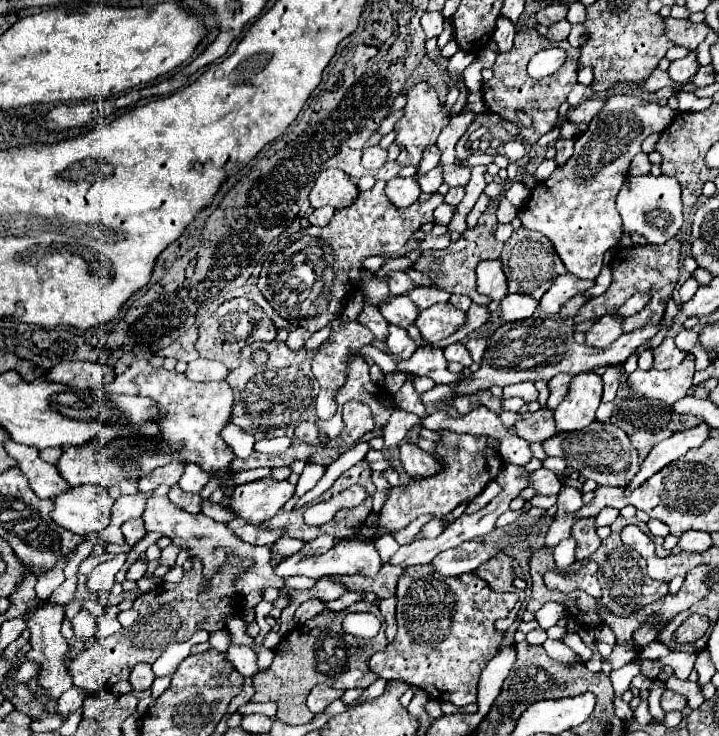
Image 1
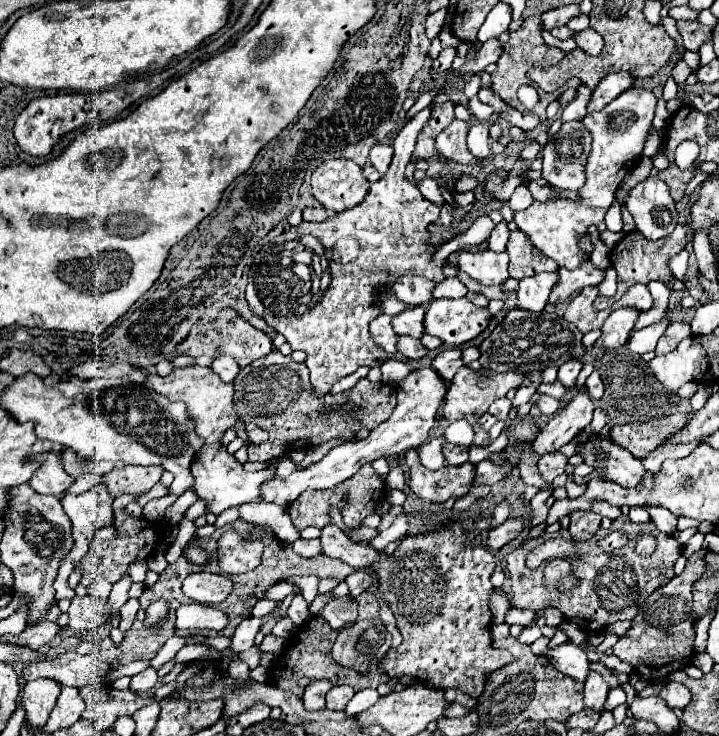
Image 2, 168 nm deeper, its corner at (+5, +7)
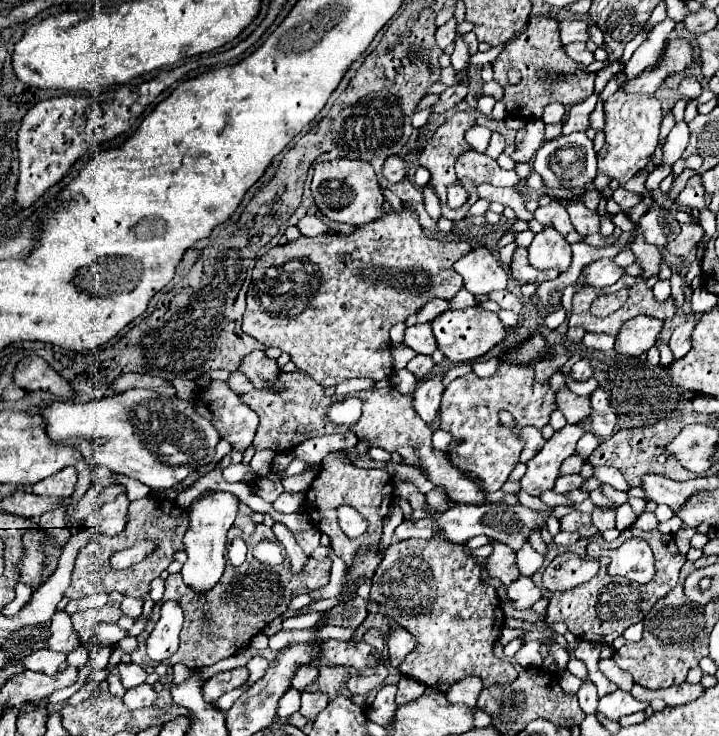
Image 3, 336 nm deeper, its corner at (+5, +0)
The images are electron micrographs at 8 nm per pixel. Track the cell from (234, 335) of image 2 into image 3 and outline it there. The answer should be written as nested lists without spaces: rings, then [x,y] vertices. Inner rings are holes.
[[[252,351],[250,355],[246,355],[246,359],[242,359],[238,371],[242,371],[256,387],[264,389],[276,379],[280,367],[274,359],[268,359],[264,351]]]

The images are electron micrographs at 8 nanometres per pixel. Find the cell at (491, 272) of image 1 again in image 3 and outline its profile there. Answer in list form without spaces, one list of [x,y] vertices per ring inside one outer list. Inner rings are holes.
[[[486,247],[472,249],[458,263],[454,263],[454,269],[462,275],[464,287],[474,295],[506,289],[508,283],[508,275],[502,263]]]

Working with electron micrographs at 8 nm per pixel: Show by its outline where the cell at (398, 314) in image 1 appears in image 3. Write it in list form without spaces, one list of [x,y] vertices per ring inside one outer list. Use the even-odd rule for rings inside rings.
[[[420,323],[420,325],[408,327],[406,335],[404,335],[404,345],[414,349],[416,353],[432,355],[432,351],[436,349],[436,339],[432,335],[430,323]]]

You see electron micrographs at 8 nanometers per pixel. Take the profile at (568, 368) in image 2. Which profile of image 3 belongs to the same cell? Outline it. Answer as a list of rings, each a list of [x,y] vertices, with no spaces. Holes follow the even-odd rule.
[[[580,359],[580,361],[576,361],[576,363],[572,365],[570,375],[572,375],[572,379],[576,379],[576,381],[584,381],[584,379],[592,377],[592,367],[590,367],[590,363],[588,363],[586,359]]]

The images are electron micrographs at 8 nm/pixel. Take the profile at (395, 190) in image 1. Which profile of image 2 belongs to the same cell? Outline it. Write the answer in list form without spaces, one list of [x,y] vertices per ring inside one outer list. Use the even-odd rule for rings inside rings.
[[[426,178],[426,180],[422,180],[420,182],[420,192],[424,194],[424,198],[428,198],[430,202],[434,202],[436,206],[444,206],[446,204],[446,200],[444,200],[444,196],[442,196],[442,192],[440,192],[440,188],[438,188],[438,184],[436,184],[436,180],[432,180],[432,178]]]

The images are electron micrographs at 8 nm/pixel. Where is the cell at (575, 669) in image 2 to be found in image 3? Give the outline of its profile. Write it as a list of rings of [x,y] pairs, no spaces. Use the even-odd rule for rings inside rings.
[[[588,679],[582,681],[582,685],[580,685],[576,697],[578,697],[580,707],[582,707],[582,711],[584,711],[586,715],[596,713],[596,707],[598,707],[598,693],[596,693],[596,687],[594,687],[592,681],[588,681]]]

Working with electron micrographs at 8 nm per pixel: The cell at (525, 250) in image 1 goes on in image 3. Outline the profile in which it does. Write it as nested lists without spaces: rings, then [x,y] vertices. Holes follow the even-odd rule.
[[[518,247],[514,251],[514,257],[512,257],[512,263],[510,263],[510,273],[512,277],[524,285],[524,283],[534,283],[534,285],[540,285],[542,281],[548,281],[548,279],[556,279],[560,273],[556,269],[552,271],[540,271],[540,269],[534,269],[530,263],[528,263],[528,251],[524,247]]]

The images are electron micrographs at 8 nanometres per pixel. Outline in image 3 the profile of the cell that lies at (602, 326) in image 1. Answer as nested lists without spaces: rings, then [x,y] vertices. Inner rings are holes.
[[[638,315],[626,321],[622,325],[622,331],[618,331],[616,335],[614,351],[624,357],[640,357],[654,345],[656,337],[662,331],[662,325],[664,323],[660,319],[646,317],[646,315]]]

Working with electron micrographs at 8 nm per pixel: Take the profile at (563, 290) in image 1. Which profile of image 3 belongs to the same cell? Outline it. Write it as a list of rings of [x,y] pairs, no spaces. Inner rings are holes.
[[[610,259],[594,261],[582,269],[582,279],[586,281],[586,285],[596,287],[596,289],[604,289],[604,287],[616,283],[622,275],[624,275],[622,267],[614,265]]]

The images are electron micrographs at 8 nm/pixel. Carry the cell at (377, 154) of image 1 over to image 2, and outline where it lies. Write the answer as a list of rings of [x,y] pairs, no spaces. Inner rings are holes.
[[[376,144],[372,150],[370,150],[370,160],[372,160],[372,166],[384,176],[390,162],[392,162],[392,146],[386,146],[386,144]]]

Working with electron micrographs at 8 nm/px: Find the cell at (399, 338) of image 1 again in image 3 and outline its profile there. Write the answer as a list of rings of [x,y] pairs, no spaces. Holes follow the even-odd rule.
[[[416,355],[406,365],[406,369],[410,369],[418,379],[424,379],[432,367],[434,367],[434,361],[432,361],[432,357],[426,357],[426,355]]]

